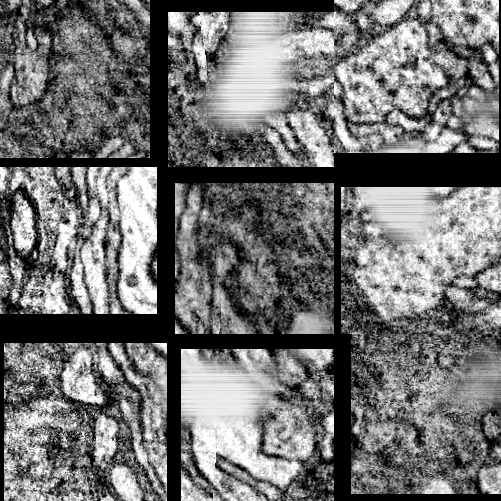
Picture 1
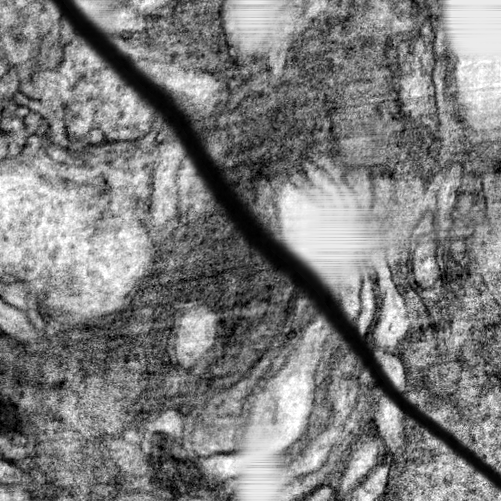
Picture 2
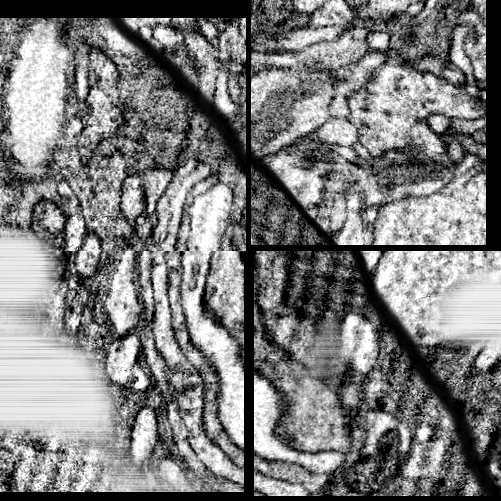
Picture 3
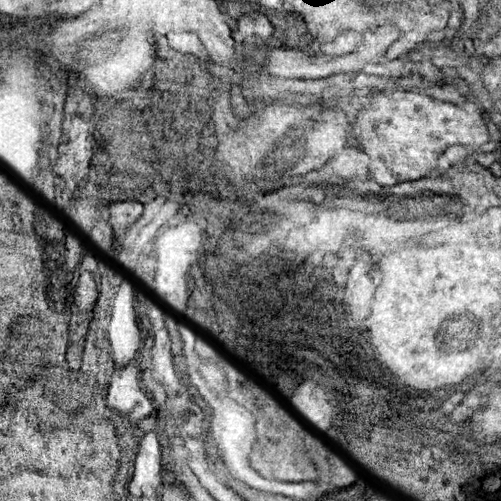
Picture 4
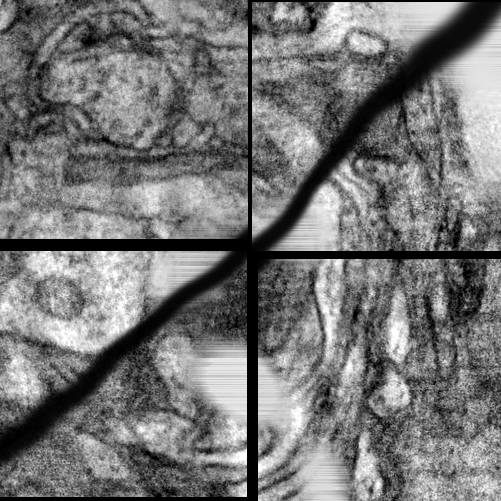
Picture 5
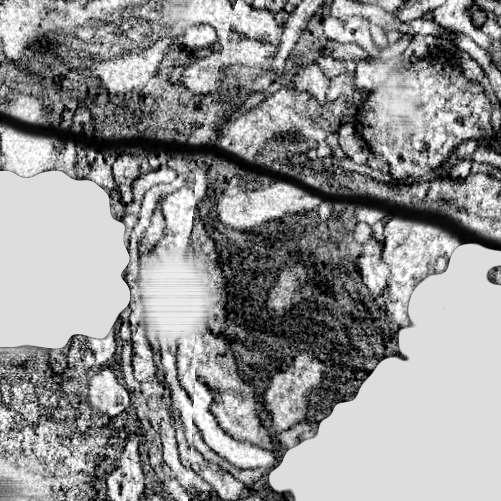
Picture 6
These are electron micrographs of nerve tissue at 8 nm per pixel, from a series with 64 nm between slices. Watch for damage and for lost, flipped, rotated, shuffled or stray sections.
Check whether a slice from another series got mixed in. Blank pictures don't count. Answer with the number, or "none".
none

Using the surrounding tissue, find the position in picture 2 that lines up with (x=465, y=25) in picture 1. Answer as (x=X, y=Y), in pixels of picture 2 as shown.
(x=23, y=43)

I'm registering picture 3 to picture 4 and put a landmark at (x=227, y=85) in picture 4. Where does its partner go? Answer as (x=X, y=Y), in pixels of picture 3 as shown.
(x=212, y=85)

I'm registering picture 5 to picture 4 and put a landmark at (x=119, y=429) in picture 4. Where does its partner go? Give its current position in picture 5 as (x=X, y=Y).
(x=397, y=425)

